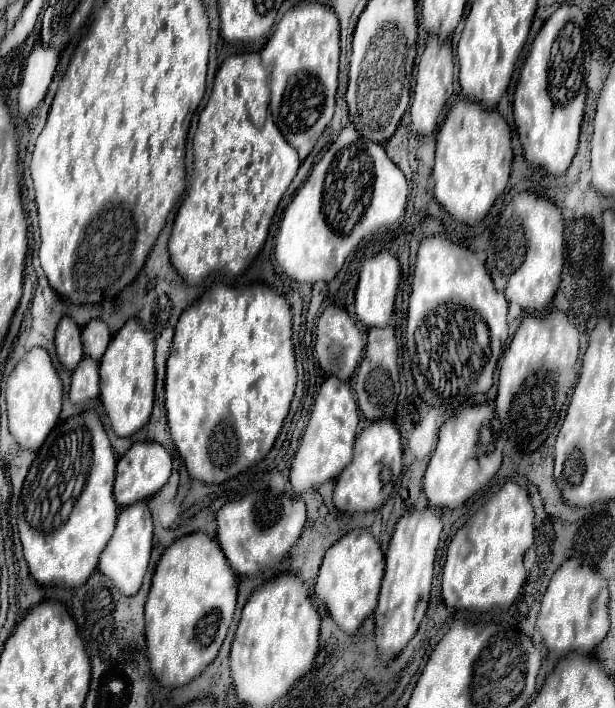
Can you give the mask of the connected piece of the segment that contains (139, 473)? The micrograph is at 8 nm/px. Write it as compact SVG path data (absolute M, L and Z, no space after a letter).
M135 443L123 459L117 463L117 477L115 477L115 501L125 507L137 501L147 501L153 497L167 481L171 475L171 455L165 447L157 443Z

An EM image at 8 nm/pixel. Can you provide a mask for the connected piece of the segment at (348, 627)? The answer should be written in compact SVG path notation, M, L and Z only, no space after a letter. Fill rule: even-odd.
M353 529L327 549L315 583L315 595L327 605L329 615L345 633L355 633L361 623L375 611L383 569L383 551L367 529Z

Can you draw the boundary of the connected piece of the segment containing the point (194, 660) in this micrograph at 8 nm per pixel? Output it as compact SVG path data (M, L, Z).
M191 533L177 539L169 549L165 549L161 561L157 563L153 585L145 605L145 641L151 673L159 679L163 687L181 687L199 677L207 667L207 627L229 627L235 603L237 603L237 577L227 565L219 543L205 533Z

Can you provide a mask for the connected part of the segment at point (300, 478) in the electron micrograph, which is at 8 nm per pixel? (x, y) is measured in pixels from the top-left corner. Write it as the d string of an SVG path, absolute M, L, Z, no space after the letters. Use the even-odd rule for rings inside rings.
M335 377L327 379L319 389L309 425L301 439L301 447L291 463L291 487L295 493L317 489L319 485L339 477L339 473L351 463L353 443L357 437L357 423L359 423L357 399L353 397L349 383L341 383Z

